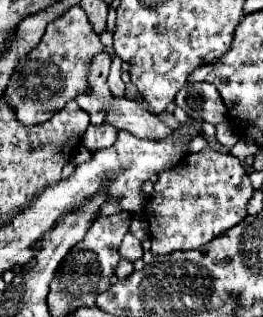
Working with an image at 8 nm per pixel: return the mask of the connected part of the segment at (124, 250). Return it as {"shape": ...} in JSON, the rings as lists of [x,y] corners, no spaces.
{"shape":[[[130,232],[124,236],[118,252],[120,252],[120,256],[122,256],[124,260],[130,260],[130,262],[142,258],[142,254],[144,254],[144,250],[142,250],[142,246],[140,246],[140,240],[138,240],[136,236],[132,236]]]}

